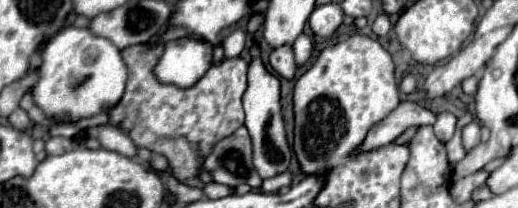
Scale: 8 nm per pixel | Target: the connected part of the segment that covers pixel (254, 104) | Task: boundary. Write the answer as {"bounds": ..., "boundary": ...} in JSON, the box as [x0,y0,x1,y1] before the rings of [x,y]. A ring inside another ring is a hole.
{"bounds":[243,42,291,178],"boundary":[[[253,42],[249,48],[251,62],[247,70],[247,90],[243,94],[243,110],[245,110],[245,128],[249,130],[253,144],[253,164],[261,178],[271,178],[287,170],[291,162],[291,148],[285,136],[285,124],[281,116],[281,80],[271,74],[259,54],[259,44]]]}

